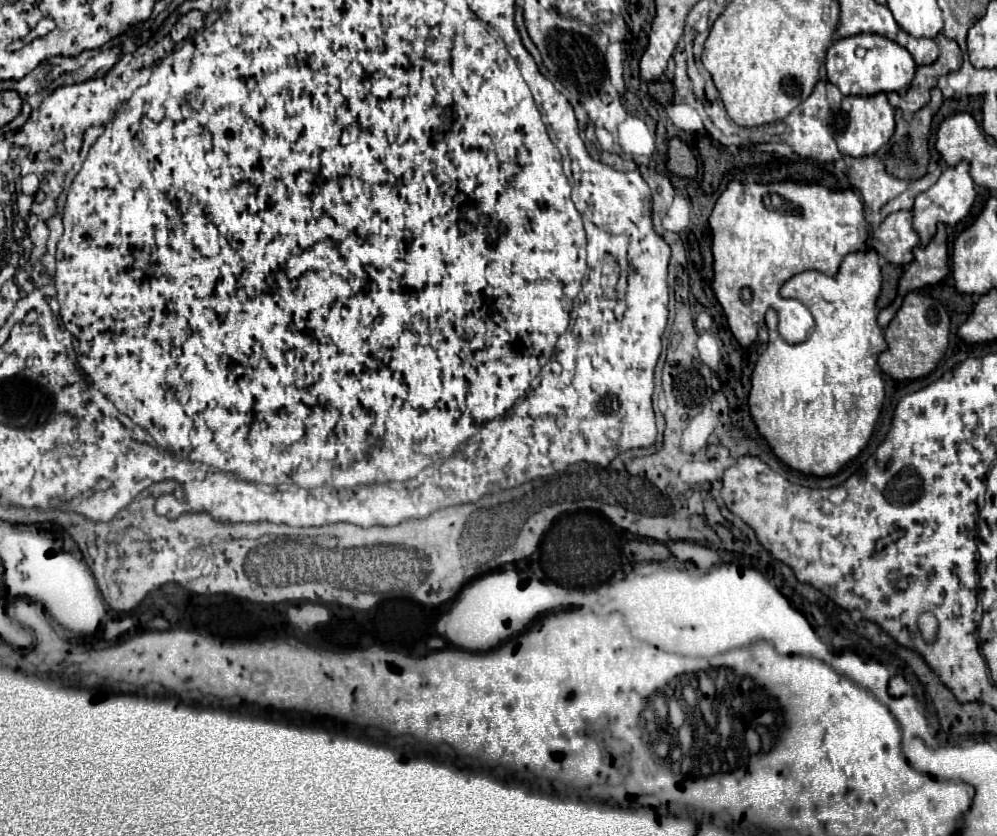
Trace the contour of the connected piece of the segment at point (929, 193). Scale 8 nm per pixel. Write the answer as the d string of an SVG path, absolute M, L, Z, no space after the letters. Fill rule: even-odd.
M961 161L957 167L945 169L941 173L939 181L931 189L917 195L915 205L913 205L913 229L917 231L917 235L921 239L921 245L927 245L931 241L931 237L935 235L935 225L937 223L955 225L957 221L961 221L969 213L975 197L977 197L977 193L975 193L973 179L969 175L969 163Z

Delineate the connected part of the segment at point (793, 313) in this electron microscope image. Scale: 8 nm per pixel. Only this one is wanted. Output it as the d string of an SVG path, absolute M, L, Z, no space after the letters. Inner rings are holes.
M729 181L727 189L719 195L713 213L709 217L711 227L711 251L713 251L713 293L725 311L729 329L741 347L749 347L757 339L757 329L765 325L765 311L775 309L779 315L779 333L787 343L801 343L807 339L813 317L801 301L781 299L781 283L807 269L821 269L821 273L835 275L843 257L851 251L865 251L867 245L867 221L859 195L853 189L833 191L817 183L781 181L781 183L743 183Z

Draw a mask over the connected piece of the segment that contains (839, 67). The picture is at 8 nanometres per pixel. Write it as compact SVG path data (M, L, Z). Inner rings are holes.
M861 33L837 39L827 51L825 67L827 79L833 85L837 85L843 95L875 95L881 91L883 93L895 91L899 95L905 95L917 69L911 53L905 47L875 33Z

